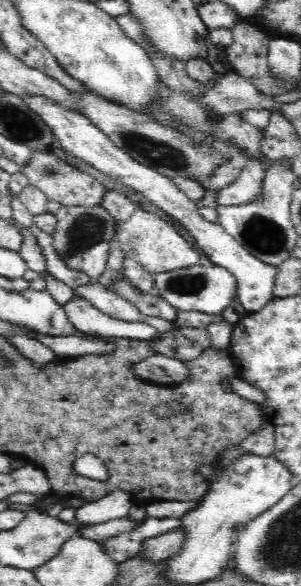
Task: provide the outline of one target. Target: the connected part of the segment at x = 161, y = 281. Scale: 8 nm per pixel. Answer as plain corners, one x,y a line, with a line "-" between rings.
212,263
210,266
194,264
188,268
178,268
173,271
154,274
154,292
161,296
176,311
197,311
216,315
230,306
230,301
237,298
237,282
229,271

